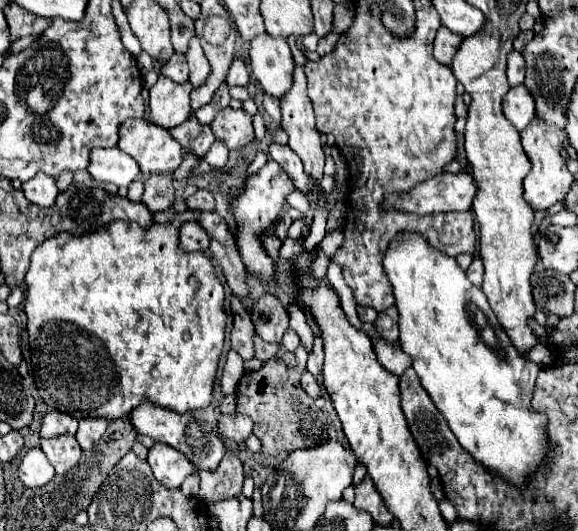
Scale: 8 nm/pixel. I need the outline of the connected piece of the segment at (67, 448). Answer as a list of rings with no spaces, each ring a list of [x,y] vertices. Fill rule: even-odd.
[[[59,435],[53,439],[41,439],[41,449],[59,475],[67,473],[81,459],[81,447],[73,435]]]

